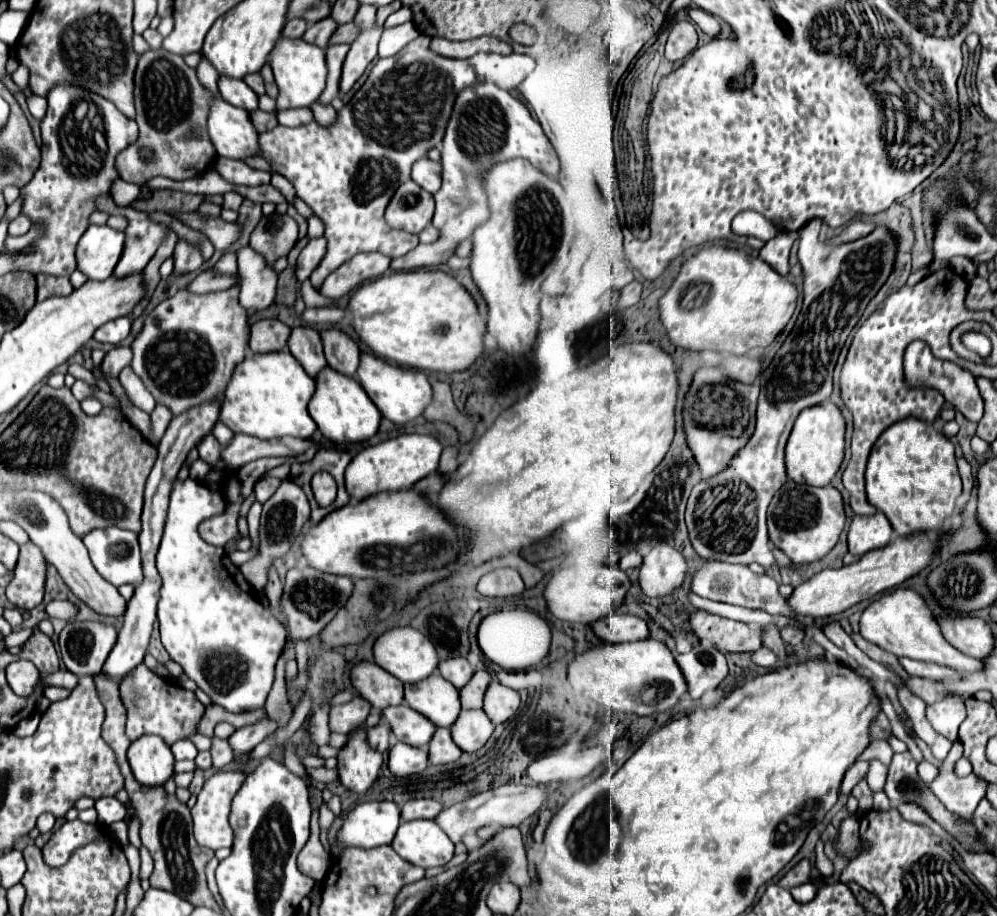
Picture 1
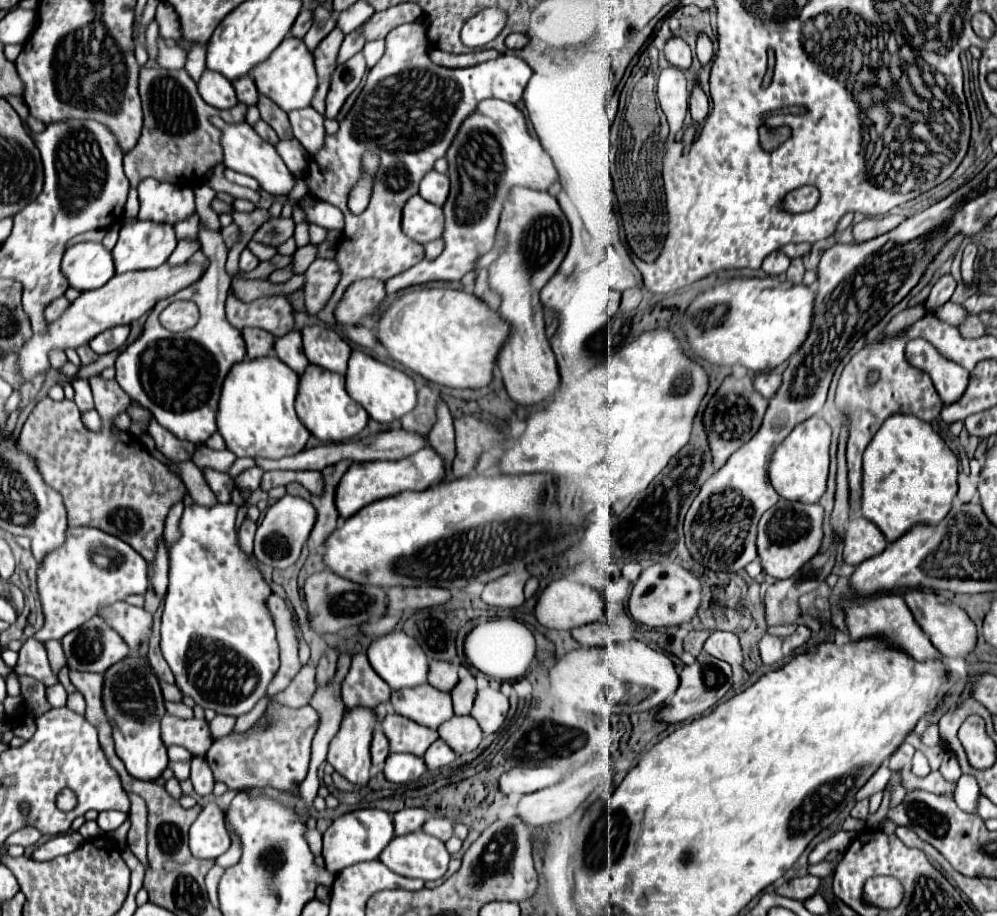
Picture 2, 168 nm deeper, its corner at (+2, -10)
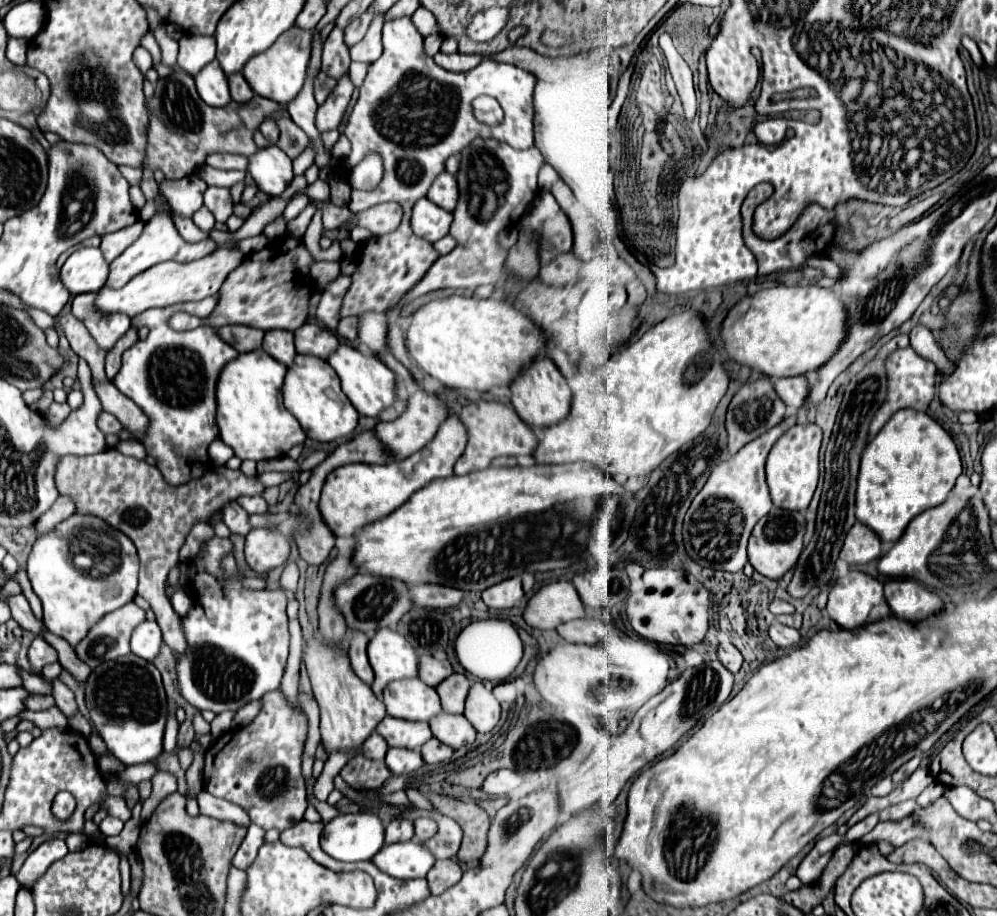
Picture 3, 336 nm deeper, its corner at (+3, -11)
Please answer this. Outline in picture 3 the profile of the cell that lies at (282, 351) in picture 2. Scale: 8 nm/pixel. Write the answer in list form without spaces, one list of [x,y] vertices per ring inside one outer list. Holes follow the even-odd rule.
[[[283,329],[267,331],[263,339],[263,351],[267,351],[273,359],[289,367],[293,363],[293,357],[297,355],[295,345],[293,345],[293,333],[283,331]]]

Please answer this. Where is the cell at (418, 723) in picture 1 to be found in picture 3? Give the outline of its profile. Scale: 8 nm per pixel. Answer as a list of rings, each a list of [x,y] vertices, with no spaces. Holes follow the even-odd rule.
[[[389,715],[377,725],[377,733],[385,737],[389,747],[405,747],[413,751],[419,751],[421,745],[433,737],[425,721],[405,721]]]

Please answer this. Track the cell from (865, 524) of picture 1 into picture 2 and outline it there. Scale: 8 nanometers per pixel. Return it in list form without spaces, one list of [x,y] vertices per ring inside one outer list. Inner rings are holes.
[[[866,518],[850,520],[850,526],[844,536],[844,562],[850,566],[858,566],[860,562],[880,554],[886,548],[886,538],[882,538],[882,530],[874,526],[874,522]]]

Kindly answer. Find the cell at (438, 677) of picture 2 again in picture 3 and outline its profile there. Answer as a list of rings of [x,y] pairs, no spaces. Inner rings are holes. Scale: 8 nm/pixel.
[[[421,655],[419,657],[419,679],[423,683],[427,683],[429,687],[437,687],[451,673],[453,673],[453,669],[449,663],[437,661],[433,655]]]

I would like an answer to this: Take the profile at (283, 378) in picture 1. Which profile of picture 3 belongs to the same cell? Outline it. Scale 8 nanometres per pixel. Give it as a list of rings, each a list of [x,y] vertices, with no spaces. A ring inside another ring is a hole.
[[[249,351],[237,355],[223,367],[217,381],[217,427],[219,437],[233,447],[239,459],[275,459],[287,455],[293,445],[305,441],[305,433],[299,421],[285,409],[281,397],[281,385],[287,367],[277,363],[265,351]]]

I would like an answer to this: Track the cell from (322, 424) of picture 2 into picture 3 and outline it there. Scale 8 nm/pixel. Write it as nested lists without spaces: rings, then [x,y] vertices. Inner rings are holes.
[[[297,355],[293,367],[287,369],[283,381],[283,403],[289,413],[297,417],[305,435],[315,441],[333,441],[353,433],[359,413],[341,391],[341,383],[333,367],[325,359],[313,359],[311,355]]]

